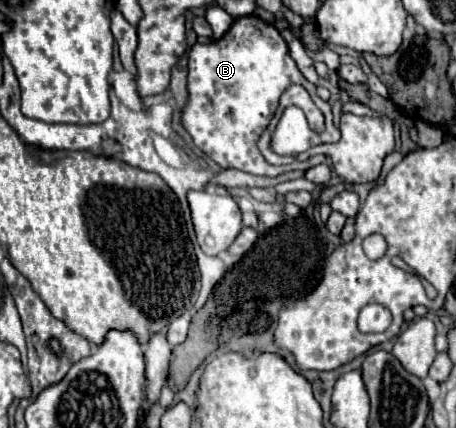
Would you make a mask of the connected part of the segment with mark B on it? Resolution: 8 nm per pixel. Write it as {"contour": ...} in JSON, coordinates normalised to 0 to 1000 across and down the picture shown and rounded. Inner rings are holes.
{"contour":[[[533,37],[511,51],[498,79],[467,103],[428,103],[414,121],[410,210],[414,238],[401,257],[401,294],[423,318],[428,336],[467,369],[485,393],[515,393],[546,407],[607,411],[638,397],[678,397],[717,374],[713,360],[686,364],[669,379],[643,379],[629,388],[590,383],[564,346],[564,327],[590,294],[616,220],[638,201],[660,196],[713,266],[713,308],[704,332],[735,336],[743,304],[730,294],[726,248],[691,215],[691,196],[673,192],[651,150],[634,131],[629,98],[599,56],[577,51],[564,37]]]}

